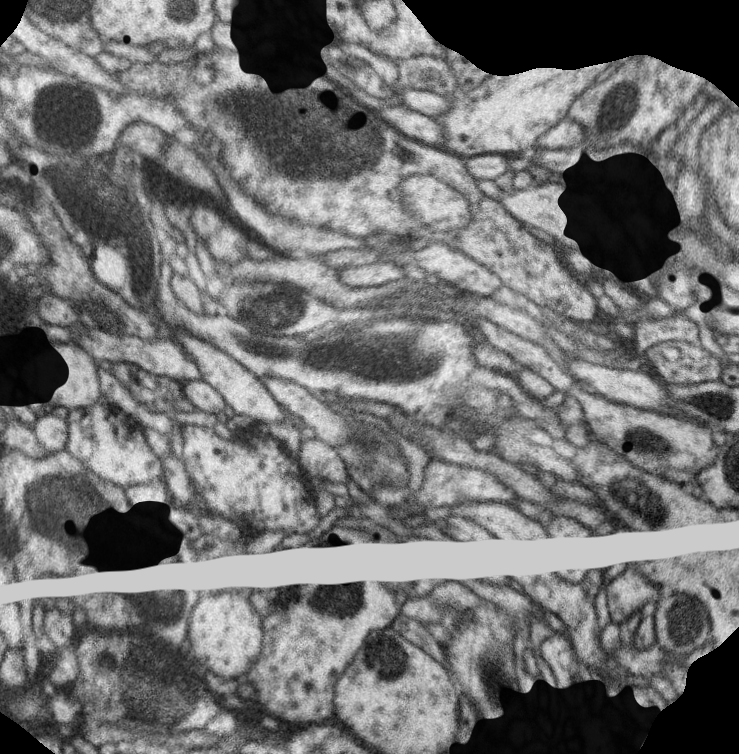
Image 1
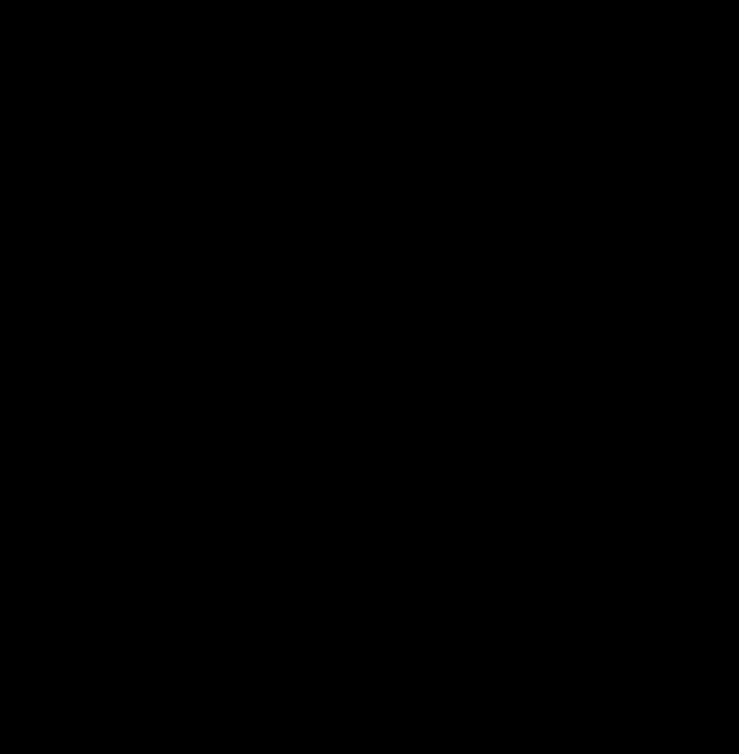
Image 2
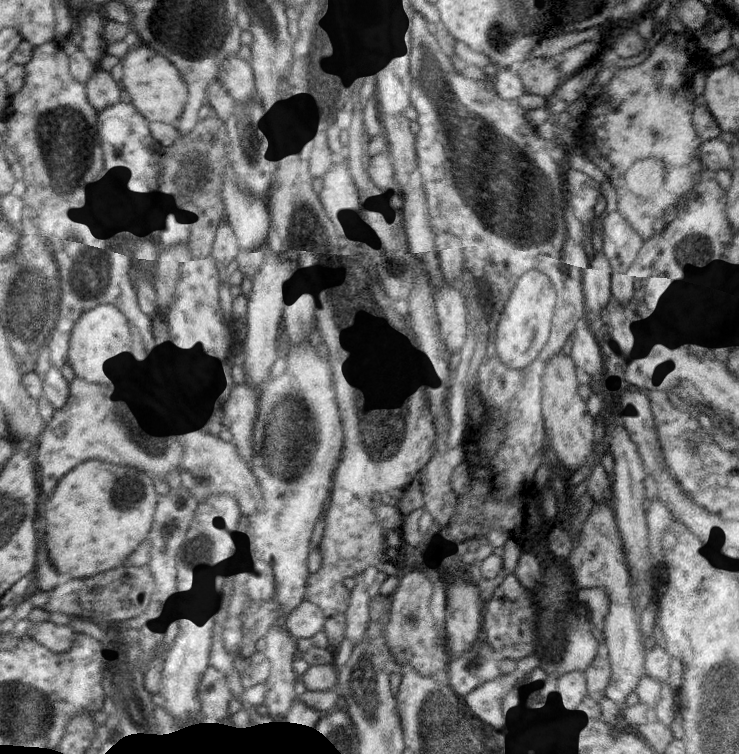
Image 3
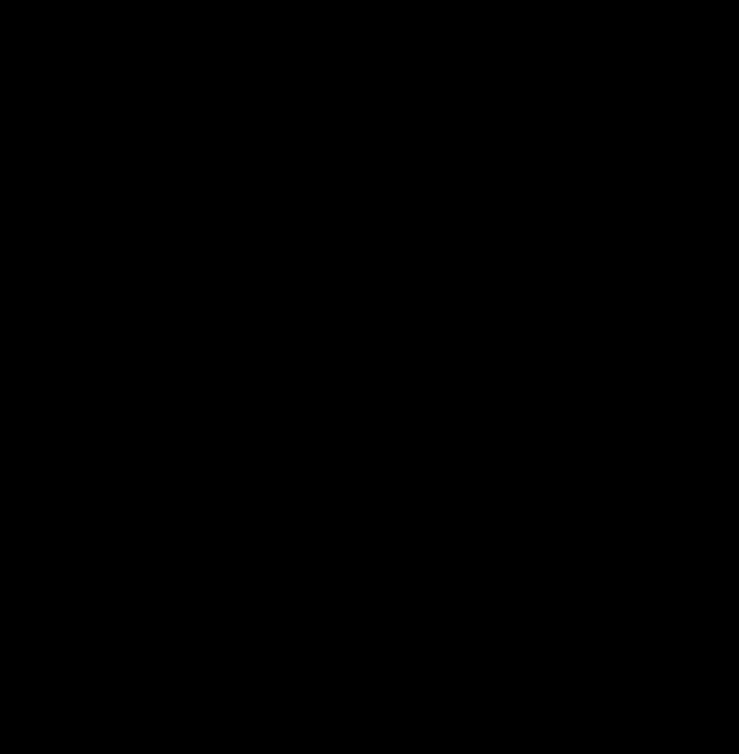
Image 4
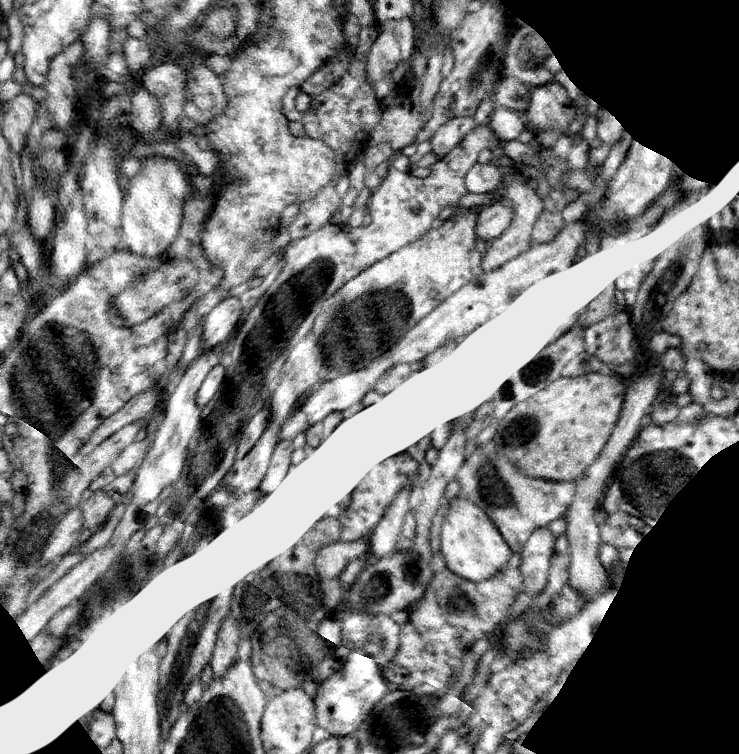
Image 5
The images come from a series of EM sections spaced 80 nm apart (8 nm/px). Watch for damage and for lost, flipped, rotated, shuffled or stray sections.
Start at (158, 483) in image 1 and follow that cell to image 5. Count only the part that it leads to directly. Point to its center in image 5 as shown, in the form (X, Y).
(369, 640)

